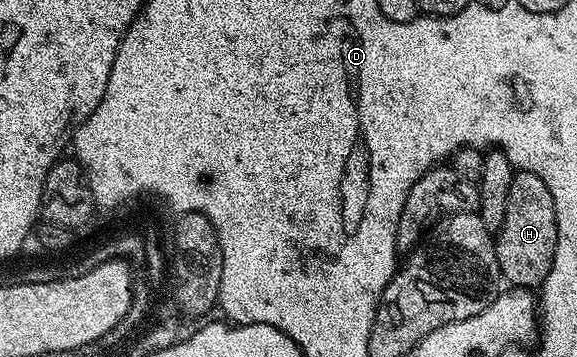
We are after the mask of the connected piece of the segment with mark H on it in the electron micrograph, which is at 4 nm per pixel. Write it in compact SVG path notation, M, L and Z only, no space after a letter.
M527 170L515 173L510 191L508 192L508 204L504 212L504 224L496 232L494 238L494 251L498 261L498 273L503 279L506 278L511 287L514 288L538 288L542 281L548 276L548 272L554 263L554 253L558 247L558 221L556 220L556 208L552 200L552 192L548 192L548 184L540 180Z

